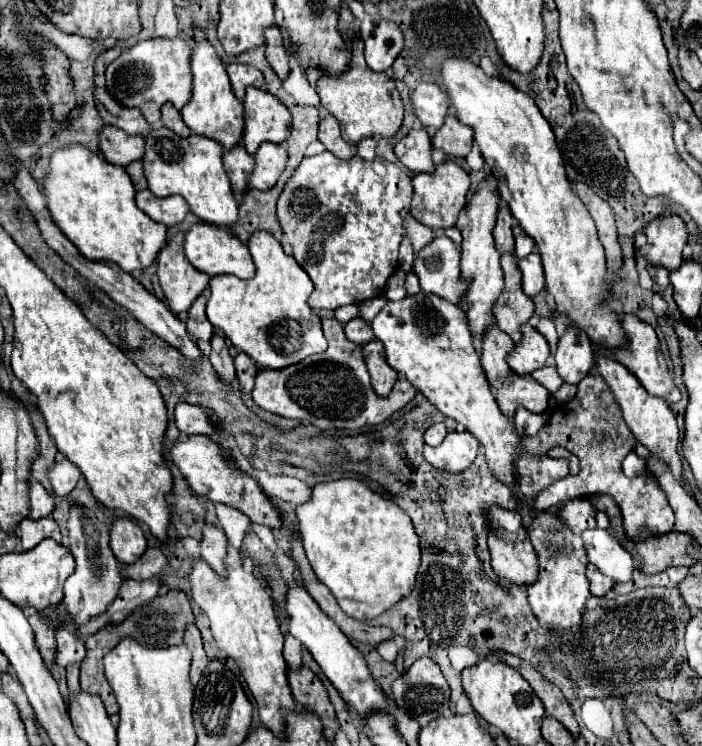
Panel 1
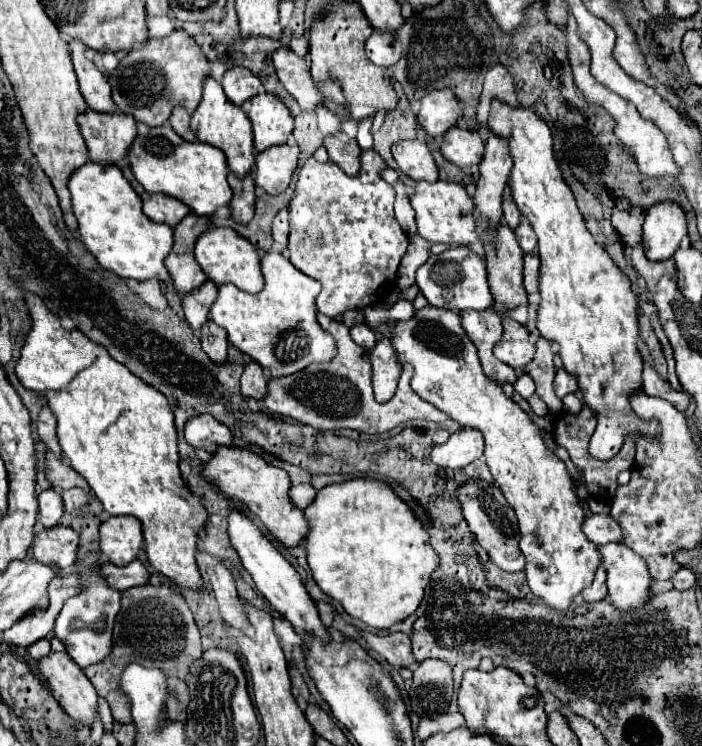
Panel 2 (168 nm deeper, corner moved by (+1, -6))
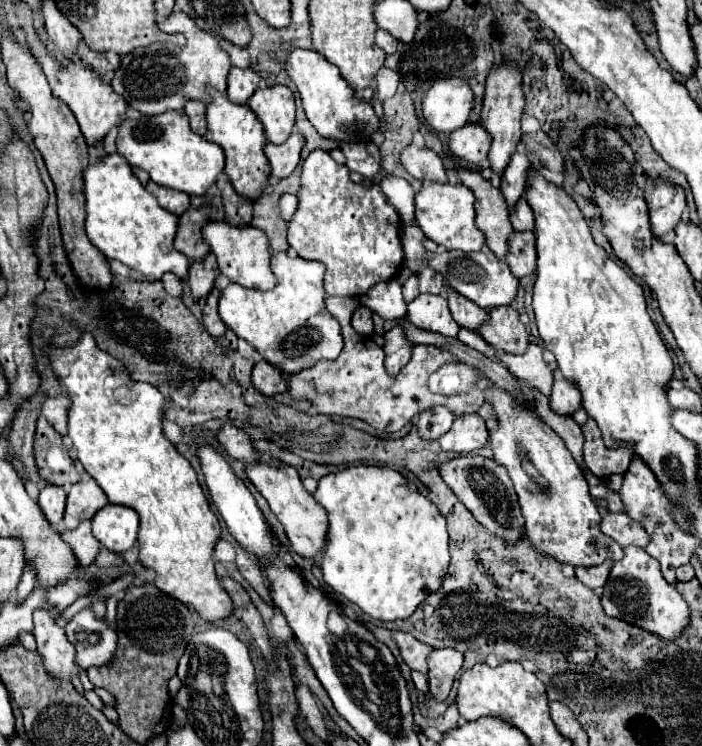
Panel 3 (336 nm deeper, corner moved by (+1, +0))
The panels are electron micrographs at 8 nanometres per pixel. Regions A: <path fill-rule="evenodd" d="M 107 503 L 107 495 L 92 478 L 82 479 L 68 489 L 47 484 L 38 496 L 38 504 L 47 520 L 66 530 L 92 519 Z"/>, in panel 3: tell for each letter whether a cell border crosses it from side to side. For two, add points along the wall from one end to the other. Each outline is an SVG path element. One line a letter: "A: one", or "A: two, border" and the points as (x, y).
A: two, border (67, 489), (64, 508), (61, 526)

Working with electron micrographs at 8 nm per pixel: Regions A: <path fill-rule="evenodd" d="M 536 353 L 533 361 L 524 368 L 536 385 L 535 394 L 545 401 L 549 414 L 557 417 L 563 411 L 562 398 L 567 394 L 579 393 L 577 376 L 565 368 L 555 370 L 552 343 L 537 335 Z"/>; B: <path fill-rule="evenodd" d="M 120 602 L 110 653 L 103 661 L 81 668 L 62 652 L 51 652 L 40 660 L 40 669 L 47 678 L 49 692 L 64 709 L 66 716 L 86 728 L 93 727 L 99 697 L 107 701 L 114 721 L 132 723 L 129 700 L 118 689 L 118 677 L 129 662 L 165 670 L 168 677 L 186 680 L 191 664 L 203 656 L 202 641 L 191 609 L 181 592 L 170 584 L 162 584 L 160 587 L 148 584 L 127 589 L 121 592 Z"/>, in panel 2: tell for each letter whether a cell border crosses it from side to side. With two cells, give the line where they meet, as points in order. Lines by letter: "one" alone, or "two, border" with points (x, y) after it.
A: two, border (556, 371), (553, 380), (553, 390), (561, 398)
B: two, border (82, 668), (82, 672), (99, 696)

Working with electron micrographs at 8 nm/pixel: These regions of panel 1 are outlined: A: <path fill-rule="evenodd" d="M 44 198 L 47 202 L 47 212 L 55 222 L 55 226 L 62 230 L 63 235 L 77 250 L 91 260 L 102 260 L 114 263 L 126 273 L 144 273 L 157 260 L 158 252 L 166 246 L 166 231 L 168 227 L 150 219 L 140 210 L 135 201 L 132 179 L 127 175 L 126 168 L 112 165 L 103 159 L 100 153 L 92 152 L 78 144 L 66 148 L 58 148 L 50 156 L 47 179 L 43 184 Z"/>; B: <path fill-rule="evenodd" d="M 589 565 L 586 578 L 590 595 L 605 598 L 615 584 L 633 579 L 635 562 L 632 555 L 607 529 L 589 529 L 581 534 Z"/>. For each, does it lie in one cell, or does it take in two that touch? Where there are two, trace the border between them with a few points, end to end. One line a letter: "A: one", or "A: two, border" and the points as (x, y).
A: one
B: two, border (589, 563), (591, 562), (615, 583)

